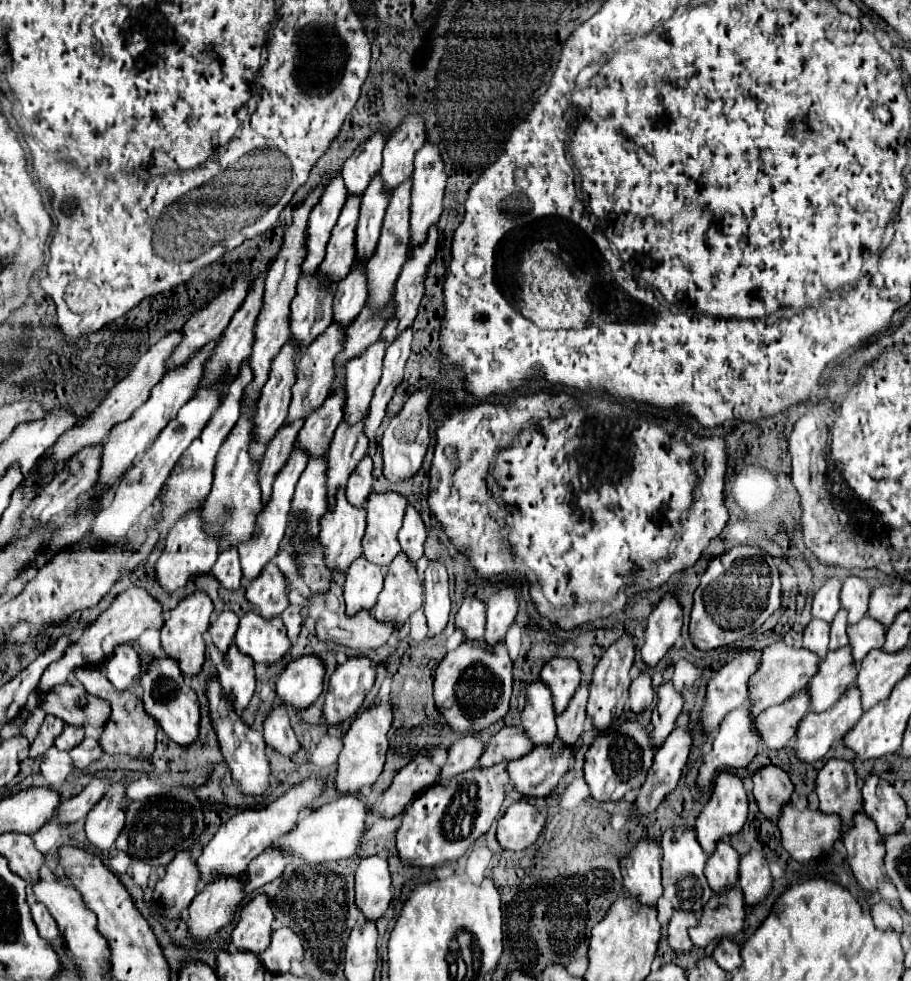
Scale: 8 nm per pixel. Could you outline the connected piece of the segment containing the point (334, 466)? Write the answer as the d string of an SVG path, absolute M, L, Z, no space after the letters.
M363 421L349 427L341 423L327 453L327 505L333 505L337 489L345 489L349 475L357 463L367 455L367 439L363 435Z

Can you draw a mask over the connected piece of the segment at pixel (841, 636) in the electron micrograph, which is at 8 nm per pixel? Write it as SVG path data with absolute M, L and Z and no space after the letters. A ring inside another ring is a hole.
M841 609L837 613L833 625L831 625L831 643L829 643L829 649L841 649L841 647L845 647L849 643L845 629L847 629L847 613L845 613L845 609Z

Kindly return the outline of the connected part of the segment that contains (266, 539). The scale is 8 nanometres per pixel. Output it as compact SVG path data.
M297 445L293 447L293 453L289 457L289 463L285 465L285 469L281 469L281 473L277 473L275 477L275 483L273 483L273 495L271 495L271 501L267 507L263 507L263 511L257 515L257 525L255 525L255 531L259 531L257 535L253 535L249 541L241 543L237 549L239 549L239 555L241 555L241 567L243 567L243 575L251 581L255 579L261 569L277 555L279 551L279 543L281 543L281 537L285 535L285 529L287 529L287 523L289 523L289 505L291 505L291 497L293 497L293 489L301 477L301 473L305 471L305 465L307 465L307 457L305 453L301 453L301 449L297 449Z

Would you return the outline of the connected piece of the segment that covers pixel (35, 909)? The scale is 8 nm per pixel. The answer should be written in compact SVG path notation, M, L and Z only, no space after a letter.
M33 903L31 905L31 917L39 929L39 935L47 941L53 941L59 937L59 929L57 929L57 923L53 921L51 913L45 909L45 905L41 903Z

